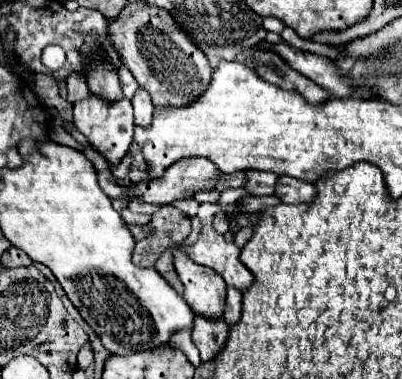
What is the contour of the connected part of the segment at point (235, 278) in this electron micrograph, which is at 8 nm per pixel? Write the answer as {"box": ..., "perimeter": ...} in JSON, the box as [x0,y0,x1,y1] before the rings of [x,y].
{"box":[181,203,253,291],"perimeter":[[[202,203],[197,213],[197,219],[201,221],[199,239],[193,245],[183,245],[181,249],[187,251],[187,255],[195,263],[217,271],[227,285],[233,285],[243,291],[247,285],[251,285],[253,275],[239,261],[239,247],[235,245],[235,241],[227,241],[215,231],[213,219],[220,210],[218,203]]]}

